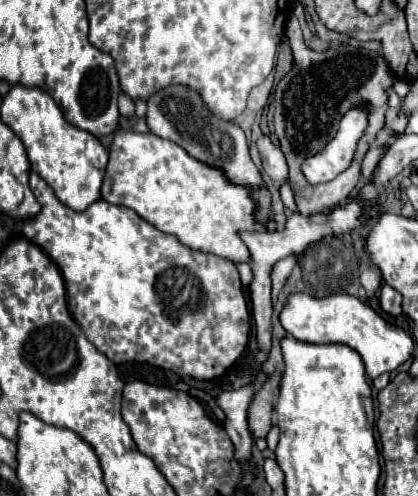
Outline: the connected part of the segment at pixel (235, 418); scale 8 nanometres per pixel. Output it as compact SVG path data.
M247 384L239 390L225 392L217 396L217 404L225 412L225 432L229 434L231 442L235 444L235 456L239 460L251 458L251 432L247 426L247 408L253 400L255 384Z

